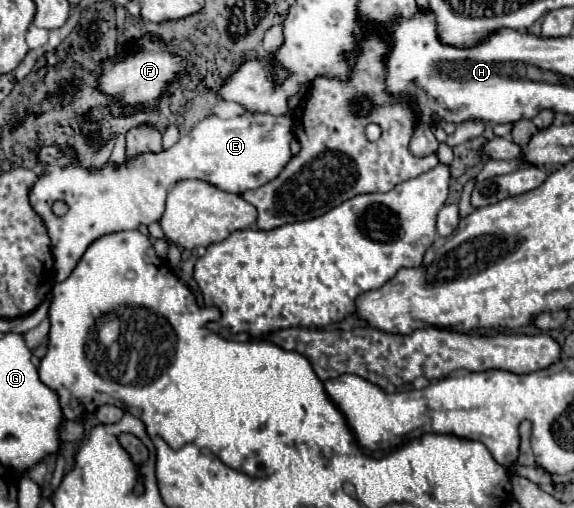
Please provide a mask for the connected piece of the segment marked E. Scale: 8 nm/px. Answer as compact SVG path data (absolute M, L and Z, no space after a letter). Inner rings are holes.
M247 113L241 117L231 117L231 119L221 119L221 117L205 117L203 121L197 123L197 127L191 129L191 133L185 133L179 143L175 143L169 151L161 153L145 153L139 155L133 161L123 163L119 169L113 165L107 165L101 171L91 171L83 169L75 157L73 151L61 153L59 147L43 147L39 153L39 159L47 163L47 173L39 177L39 181L31 189L31 205L33 209L41 215L41 219L47 225L51 243L53 243L53 255L55 255L55 269L57 269L57 281L63 281L69 277L85 249L99 237L115 231L125 231L125 229L137 229L139 225L151 225L161 219L165 211L165 197L169 187L175 181L181 179L203 179L223 191L229 193L245 193L249 189L257 189L277 177L281 169L289 163L291 159L291 145L293 141L293 119L291 115L271 115L271 113ZM55 201L63 201L69 205L69 211L63 217L53 215L51 207Z

